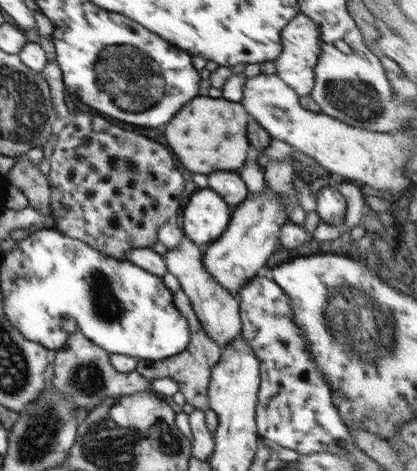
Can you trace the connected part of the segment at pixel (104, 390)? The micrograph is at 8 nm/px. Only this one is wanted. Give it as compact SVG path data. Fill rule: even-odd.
M79 330L68 336L65 345L51 353L50 361L54 365L54 379L52 385L56 390L62 391L66 398L72 400L76 408L96 407L111 397L128 396L134 392L151 391L151 384L147 375L138 371L128 374L118 372L109 359L109 352L96 346L88 340Z

